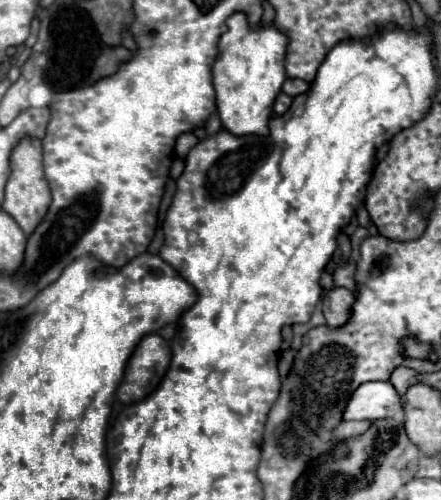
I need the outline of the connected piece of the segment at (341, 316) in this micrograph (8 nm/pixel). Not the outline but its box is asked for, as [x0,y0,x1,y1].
[323,288,355,328]

